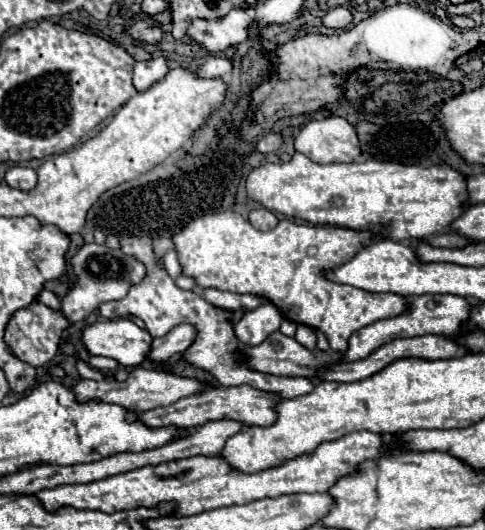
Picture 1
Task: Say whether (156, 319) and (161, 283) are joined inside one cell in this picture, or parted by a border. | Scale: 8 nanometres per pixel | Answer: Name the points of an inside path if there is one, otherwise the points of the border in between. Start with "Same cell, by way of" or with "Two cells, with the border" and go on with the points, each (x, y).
Same cell, by way of (173, 321)

